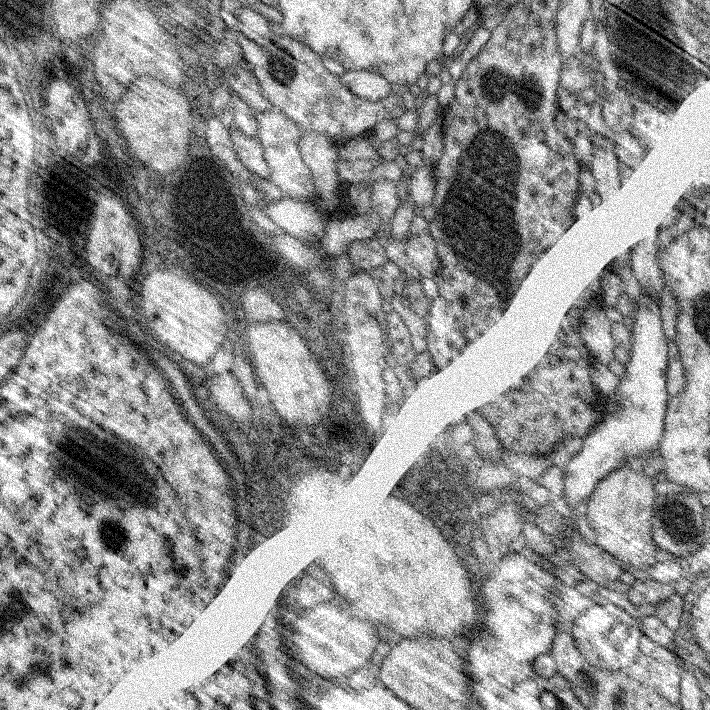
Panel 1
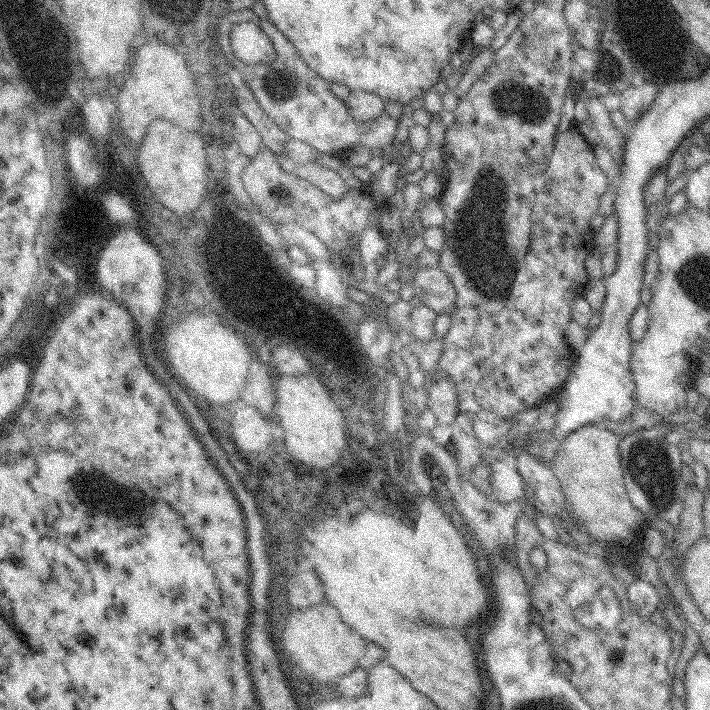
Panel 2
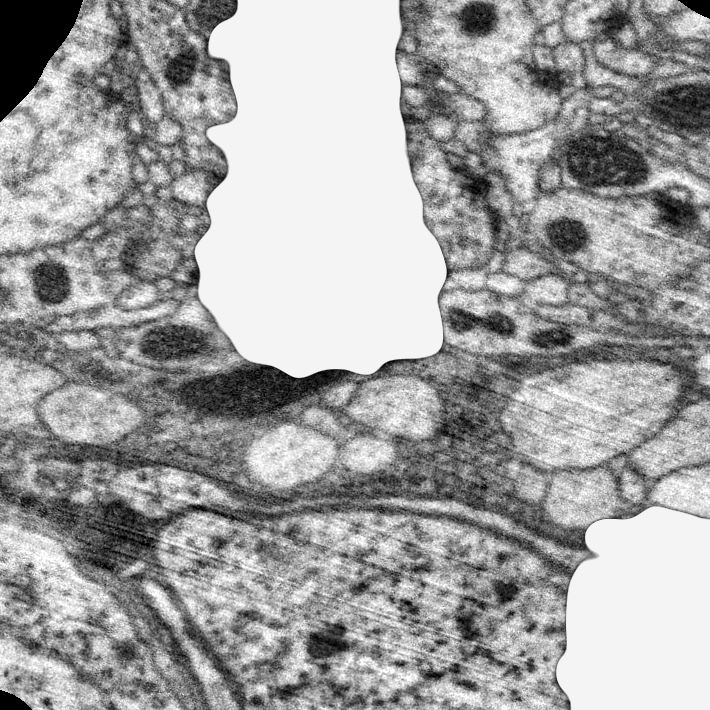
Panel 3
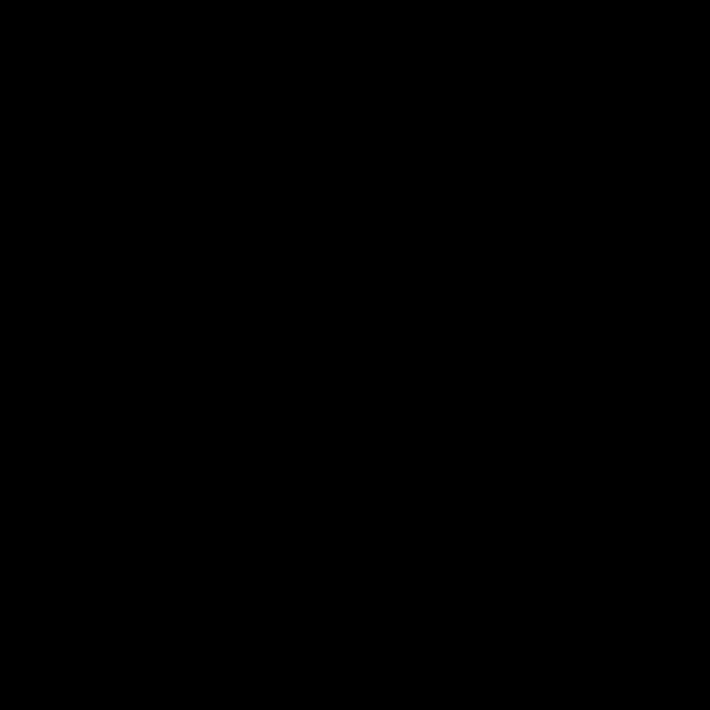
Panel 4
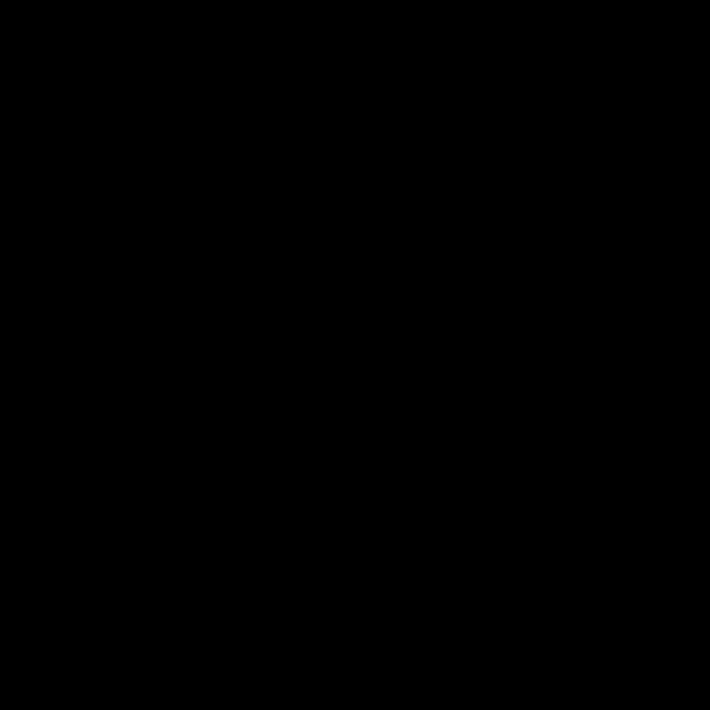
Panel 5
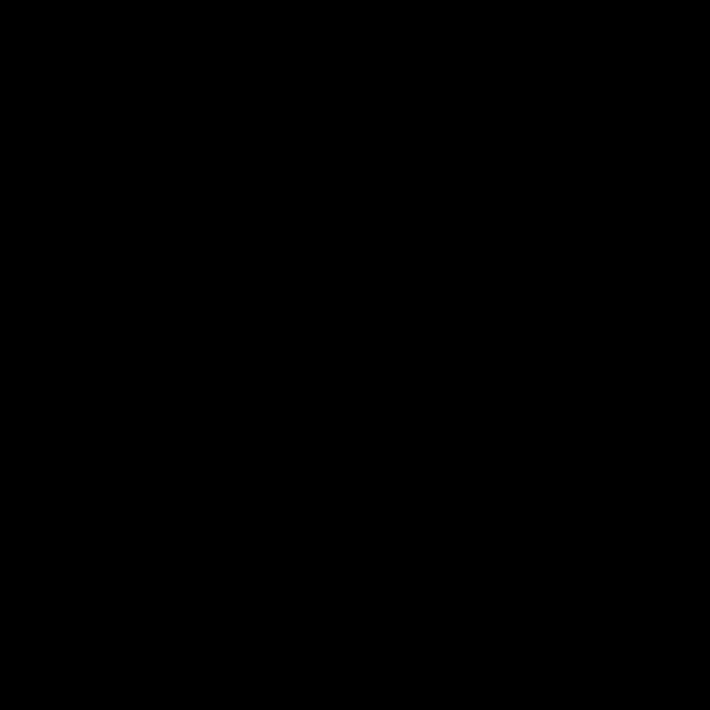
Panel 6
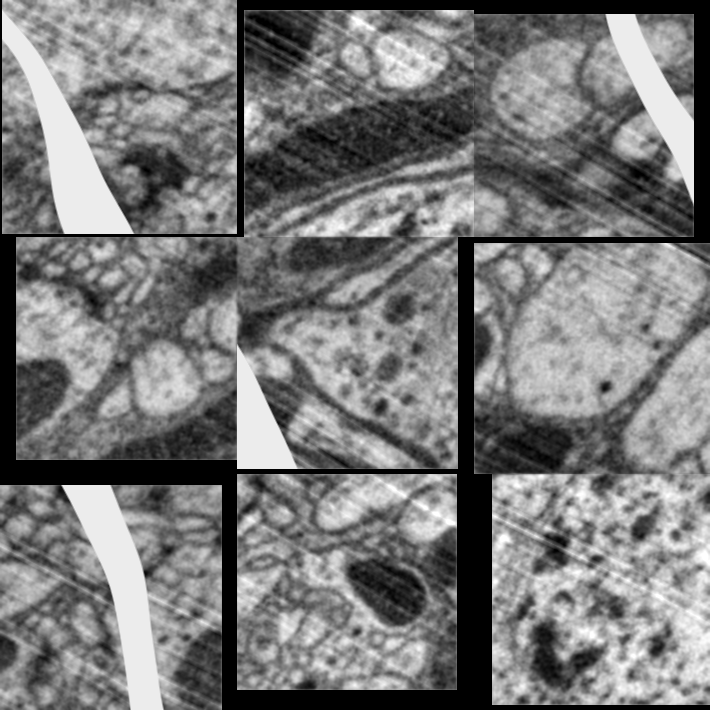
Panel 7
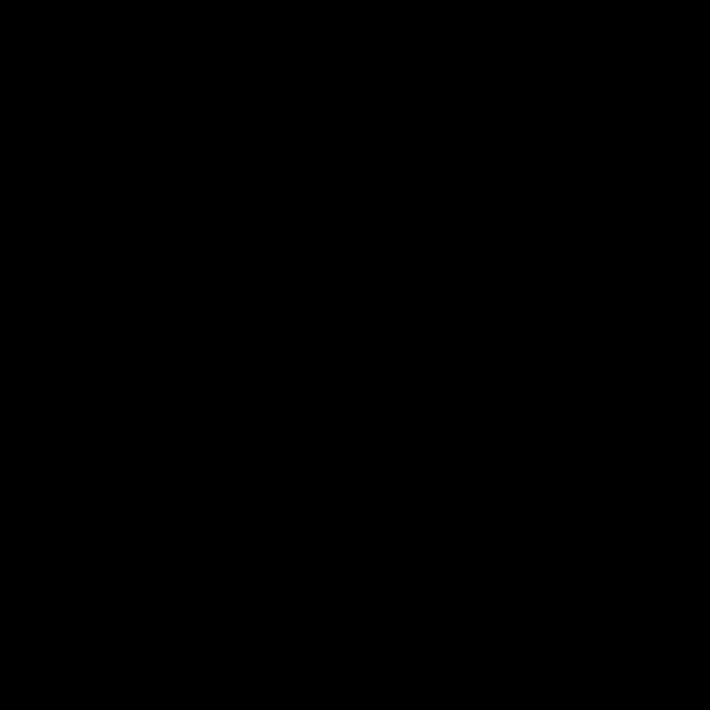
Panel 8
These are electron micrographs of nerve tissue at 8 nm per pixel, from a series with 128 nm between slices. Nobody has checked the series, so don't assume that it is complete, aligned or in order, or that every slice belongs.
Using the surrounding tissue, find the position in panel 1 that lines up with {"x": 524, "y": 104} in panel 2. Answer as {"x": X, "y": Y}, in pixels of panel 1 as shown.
{"x": 518, "y": 75}

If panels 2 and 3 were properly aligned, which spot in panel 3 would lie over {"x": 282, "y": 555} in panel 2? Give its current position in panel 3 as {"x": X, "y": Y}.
{"x": 488, "y": 498}

